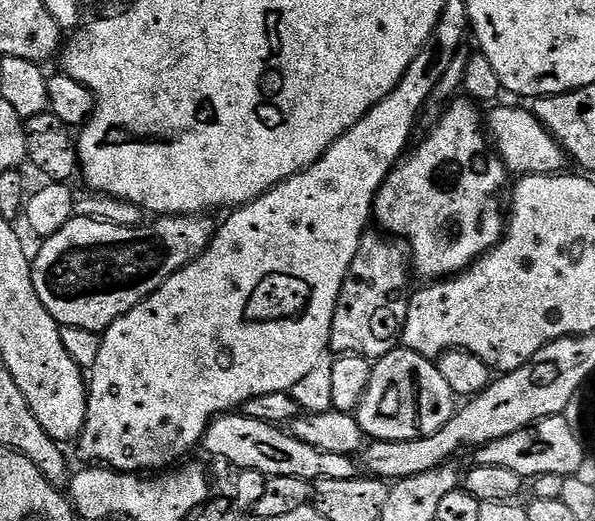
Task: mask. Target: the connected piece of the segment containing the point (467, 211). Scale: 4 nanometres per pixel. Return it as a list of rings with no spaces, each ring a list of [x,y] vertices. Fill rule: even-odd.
[[[455,98],[446,105],[444,111],[433,121],[434,129],[431,130],[430,136],[426,136],[418,144],[418,149],[411,154],[410,157],[403,159],[393,170],[390,171],[390,177],[382,184],[382,188],[378,191],[378,196],[374,199],[372,205],[372,216],[375,221],[379,220],[381,231],[389,234],[408,245],[408,256],[412,261],[412,268],[415,273],[418,272],[422,276],[427,276],[427,281],[433,282],[443,278],[456,276],[460,272],[466,271],[474,261],[486,255],[491,248],[497,246],[502,241],[506,230],[507,221],[504,219],[504,204],[498,201],[498,195],[502,192],[502,187],[506,184],[506,176],[508,177],[508,169],[502,162],[502,157],[492,147],[491,141],[488,139],[487,133],[484,131],[484,116],[478,113],[479,105],[470,98]]]

